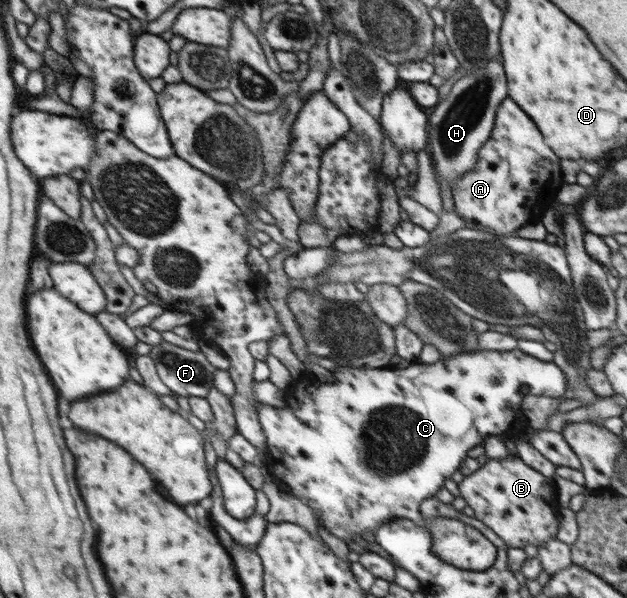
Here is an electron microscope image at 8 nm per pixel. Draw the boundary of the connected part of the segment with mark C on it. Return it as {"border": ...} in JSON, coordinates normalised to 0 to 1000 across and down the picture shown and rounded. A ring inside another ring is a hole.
{"border":[[[820,584],[804,589],[777,587],[770,592],[769,587],[742,589],[719,597],[702,597],[692,609],[676,609],[671,605],[656,605],[648,615],[565,615],[563,610],[549,610],[539,607],[531,627],[534,637],[528,640],[514,639],[514,642],[498,642],[488,649],[488,662],[482,662],[478,669],[491,669],[485,679],[469,679],[459,676],[451,679],[456,682],[439,682],[437,679],[424,679],[416,676],[411,681],[411,699],[418,711],[418,719],[424,727],[424,764],[418,774],[427,781],[434,781],[434,798],[447,813],[447,819],[459,824],[469,833],[475,833],[488,846],[499,853],[501,863],[507,873],[518,880],[518,885],[533,893],[536,900],[545,905],[563,903],[561,896],[574,896],[576,890],[593,890],[612,873],[622,873],[630,866],[649,866],[662,875],[678,878],[678,881],[689,891],[691,896],[691,920],[695,930],[705,936],[729,946],[740,953],[772,955],[781,950],[793,935],[793,916],[775,900],[764,886],[754,880],[740,876],[737,870],[726,866],[676,866],[668,855],[670,841],[686,829],[694,826],[710,813],[715,799],[734,783],[734,776],[745,764],[745,756],[751,749],[766,746],[774,737],[775,731],[785,727],[801,727],[815,724],[813,716],[820,709],[821,692],[831,687],[833,671],[837,662],[876,662],[880,666],[895,666],[904,651],[904,632],[896,617],[887,607],[876,602],[868,605],[858,602],[829,584]]]}

